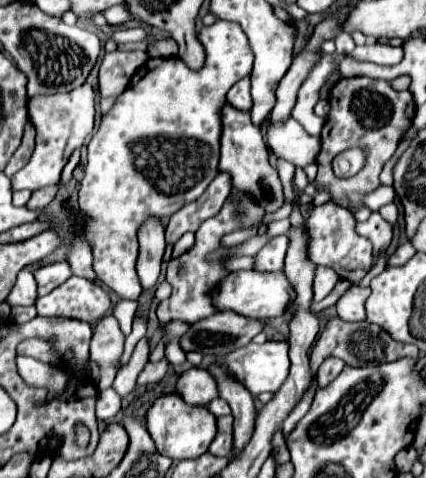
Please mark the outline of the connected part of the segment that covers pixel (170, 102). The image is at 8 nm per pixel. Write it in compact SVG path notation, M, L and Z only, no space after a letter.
M216 20L210 26L204 26L197 33L199 41L204 46L206 52L206 60L204 66L200 70L190 70L180 58L150 58L146 64L140 66L138 74L130 80L130 86L118 96L116 104L112 106L112 110L102 118L102 124L98 128L98 132L92 136L90 144L88 144L88 162L84 168L84 178L80 182L80 190L78 190L78 206L82 208L82 212L86 214L86 238L92 244L92 254L94 254L94 272L98 276L98 280L102 284L106 284L114 294L118 294L118 298L126 298L126 300L138 300L142 286L136 274L136 258L138 258L138 238L136 232L140 228L140 224L152 214L156 218L170 218L176 210L180 210L184 204L194 202L196 198L202 196L202 192L208 188L208 184L214 180L214 176L218 174L218 150L220 150L220 134L222 134L222 108L226 106L226 92L244 76L248 76L252 72L252 64L254 64L254 54L250 50L248 38L244 34L244 30L236 24L236 22L224 22L224 20Z

